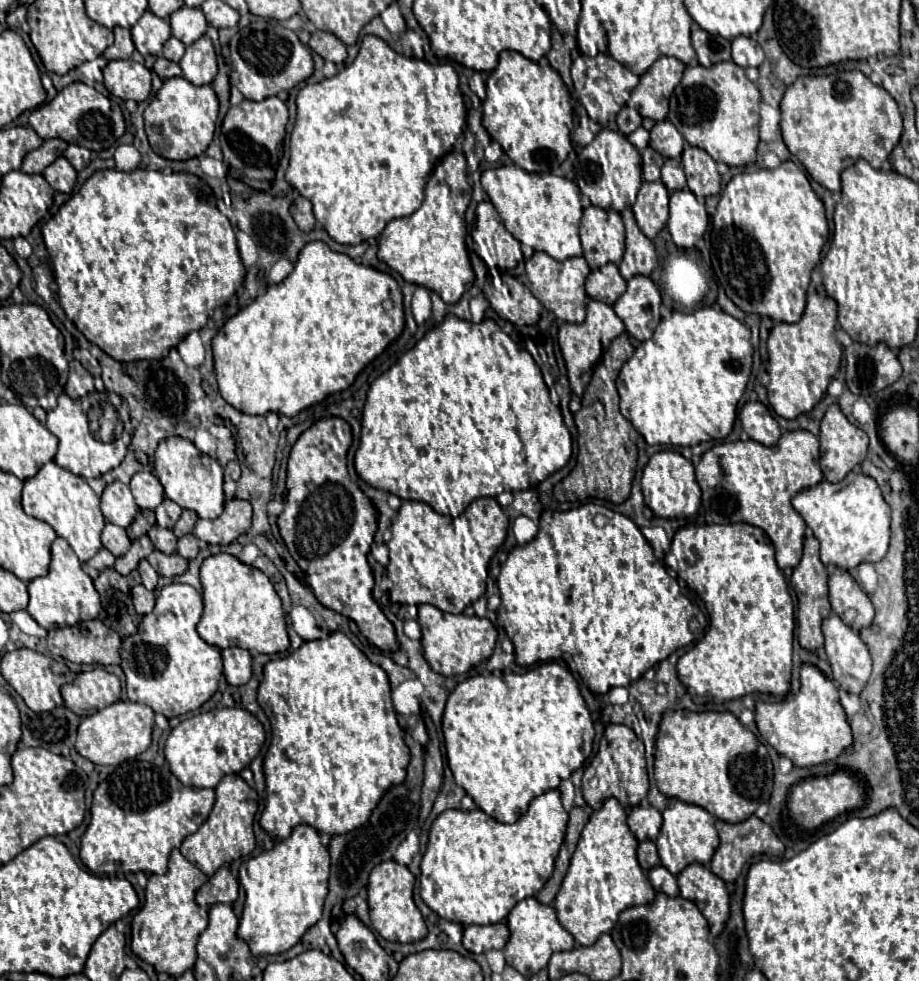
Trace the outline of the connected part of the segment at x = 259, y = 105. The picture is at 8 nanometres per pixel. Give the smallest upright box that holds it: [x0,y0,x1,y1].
[220,96,288,180]

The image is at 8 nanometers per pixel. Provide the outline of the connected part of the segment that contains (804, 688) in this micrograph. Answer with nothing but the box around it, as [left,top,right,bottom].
[756,666,852,768]

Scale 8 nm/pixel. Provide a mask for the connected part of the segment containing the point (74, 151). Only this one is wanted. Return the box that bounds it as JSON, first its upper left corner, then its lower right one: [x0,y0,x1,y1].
[64,144,90,170]

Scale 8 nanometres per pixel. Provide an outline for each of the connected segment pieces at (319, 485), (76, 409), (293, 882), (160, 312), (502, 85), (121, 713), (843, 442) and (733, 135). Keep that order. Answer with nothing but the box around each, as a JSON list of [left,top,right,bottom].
[[278,418,400,652],[48,392,128,478],[238,824,330,960],[42,168,246,362],[482,52,574,174],[76,702,154,766],[820,404,868,482],[668,60,760,166]]

